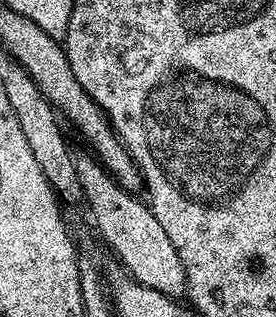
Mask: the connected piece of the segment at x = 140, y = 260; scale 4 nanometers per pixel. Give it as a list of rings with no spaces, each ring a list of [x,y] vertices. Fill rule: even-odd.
[[[86,155],[75,156],[83,200],[95,219],[95,228],[99,231],[100,238],[115,251],[116,258],[123,263],[122,271],[141,286],[149,286],[149,290],[157,290],[172,298],[182,297],[187,290],[187,275],[161,222],[157,222],[150,207],[142,199],[139,201],[135,194],[122,188],[94,155]]]

